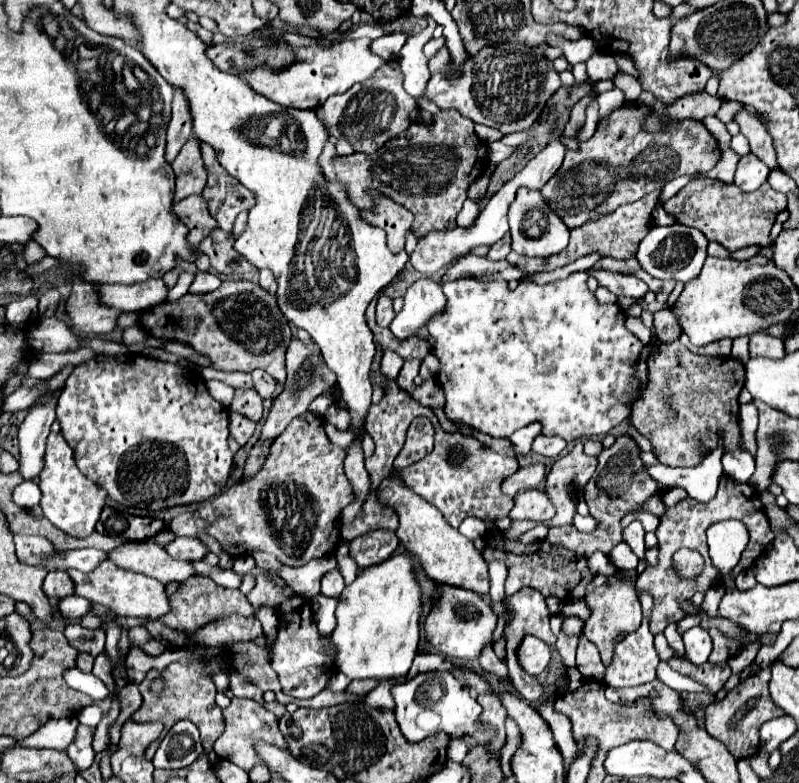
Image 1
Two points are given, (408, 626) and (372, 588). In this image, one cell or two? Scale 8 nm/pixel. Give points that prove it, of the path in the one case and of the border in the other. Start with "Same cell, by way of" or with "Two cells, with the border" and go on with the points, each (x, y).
Same cell, by way of (392, 609)

